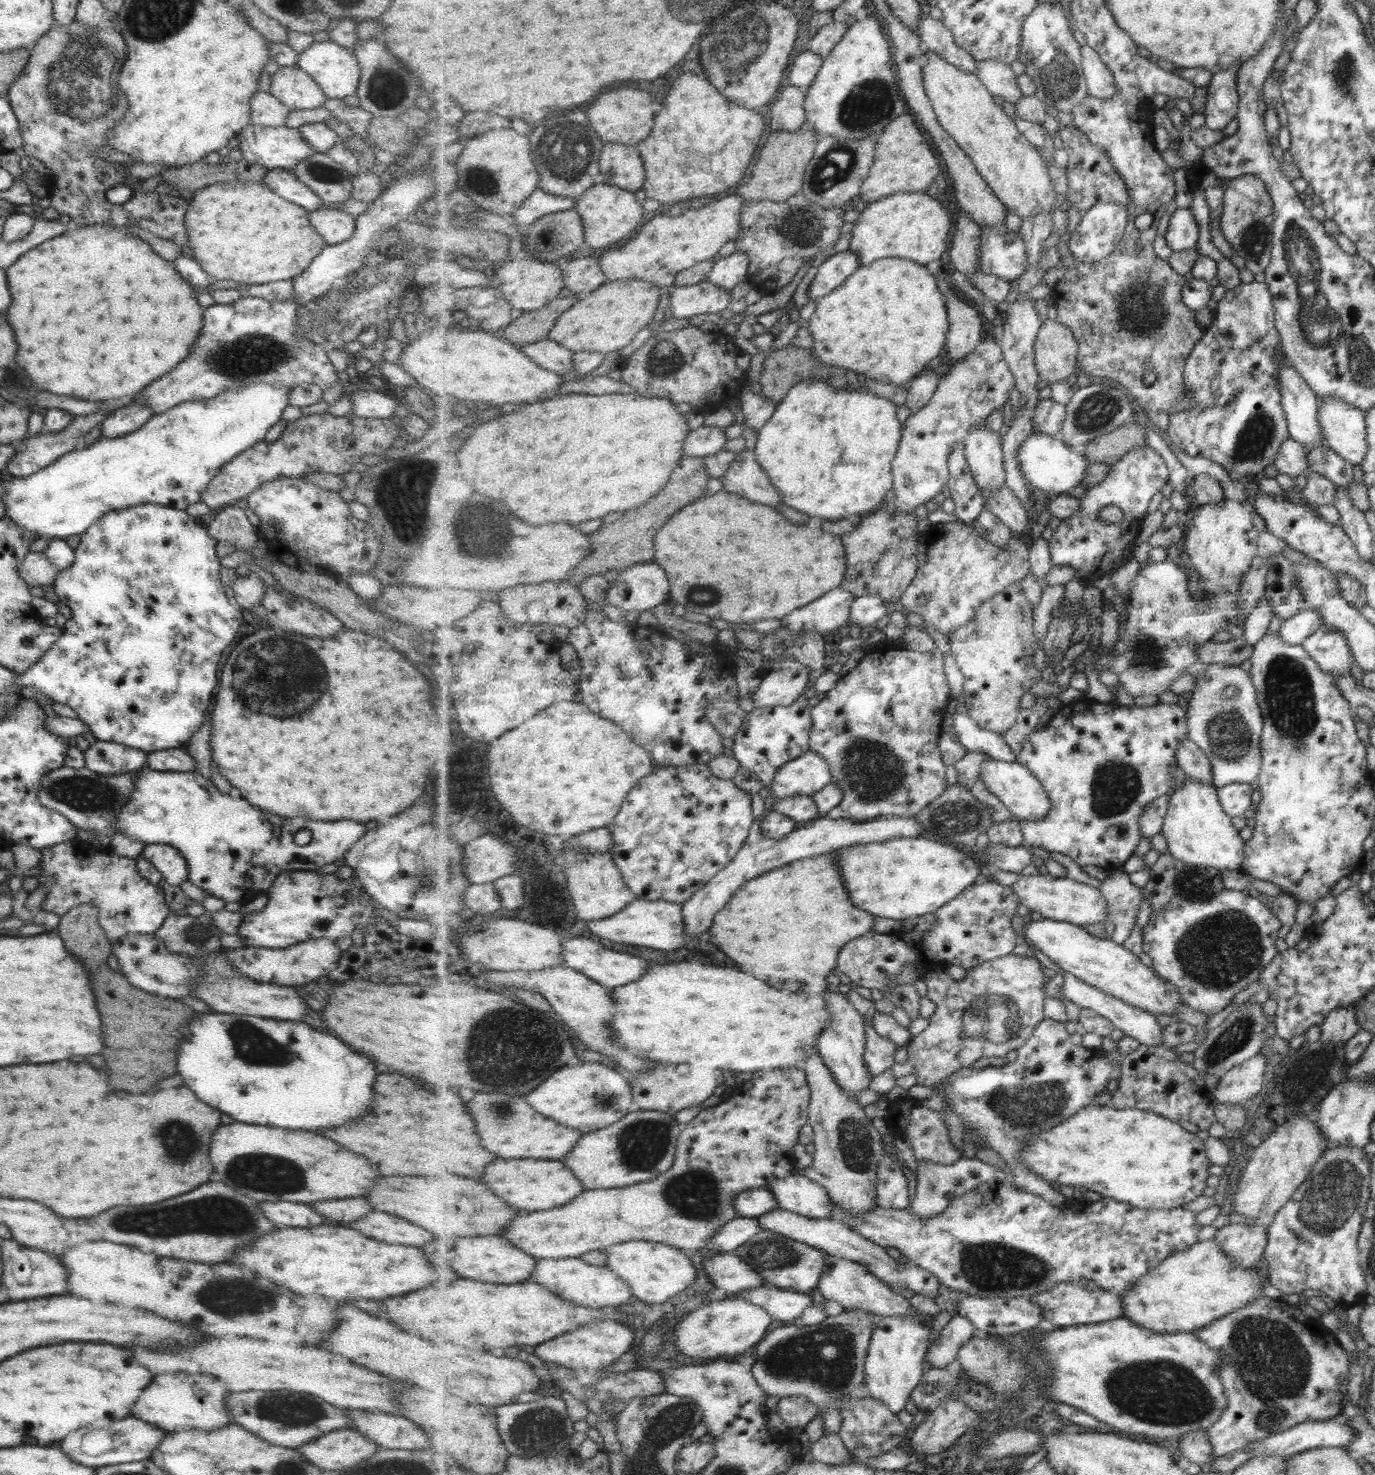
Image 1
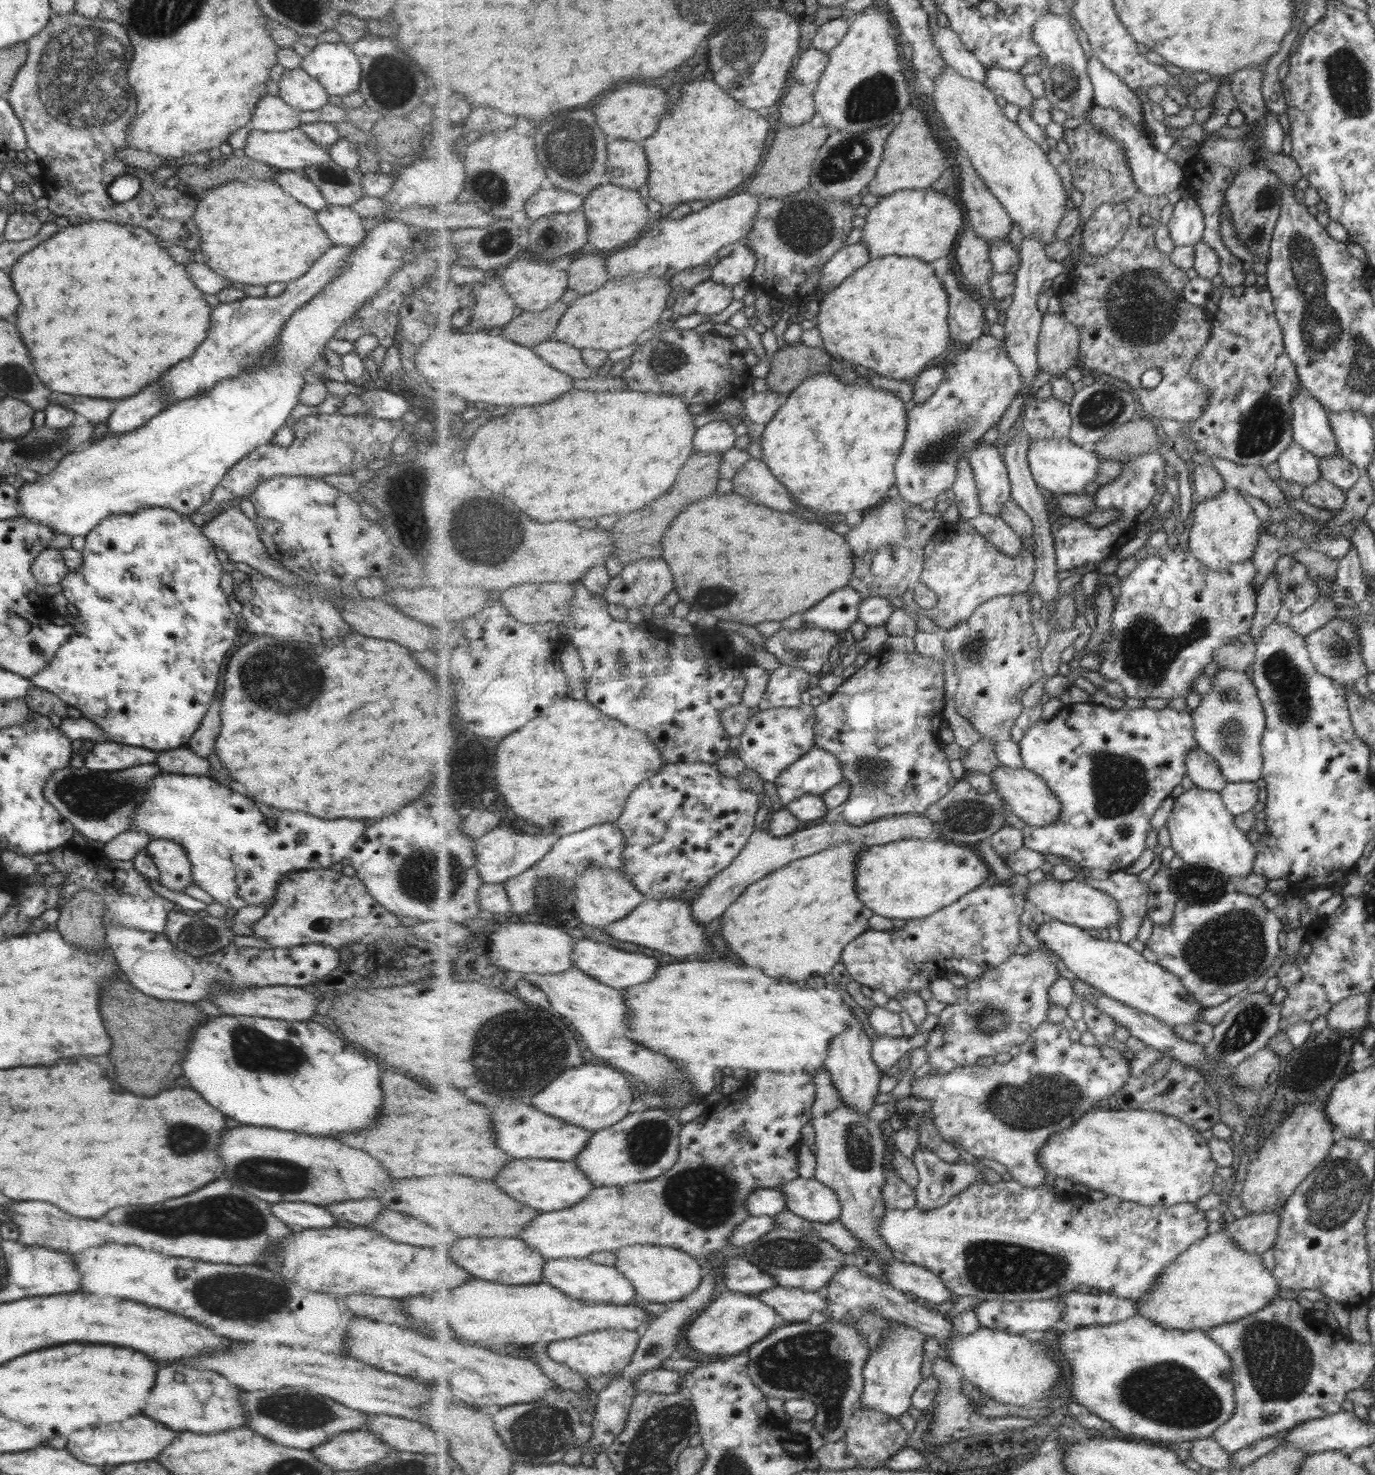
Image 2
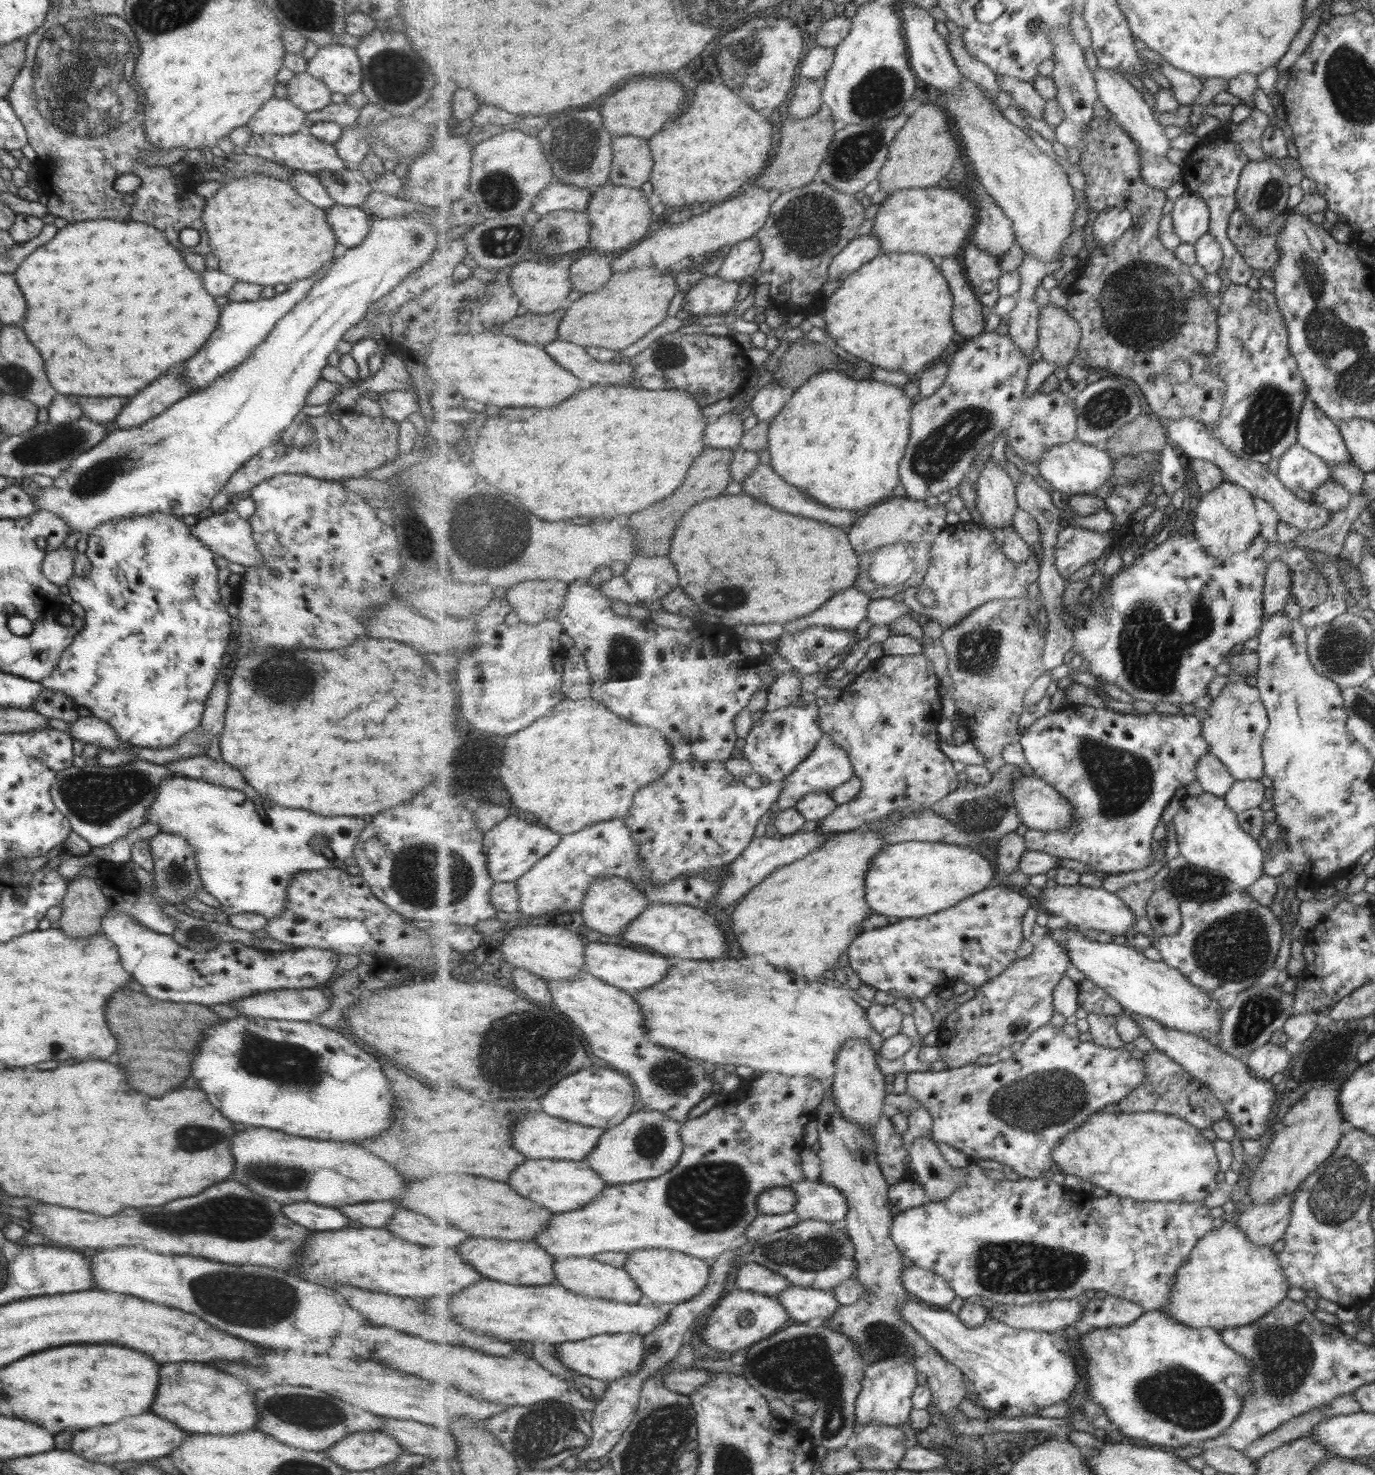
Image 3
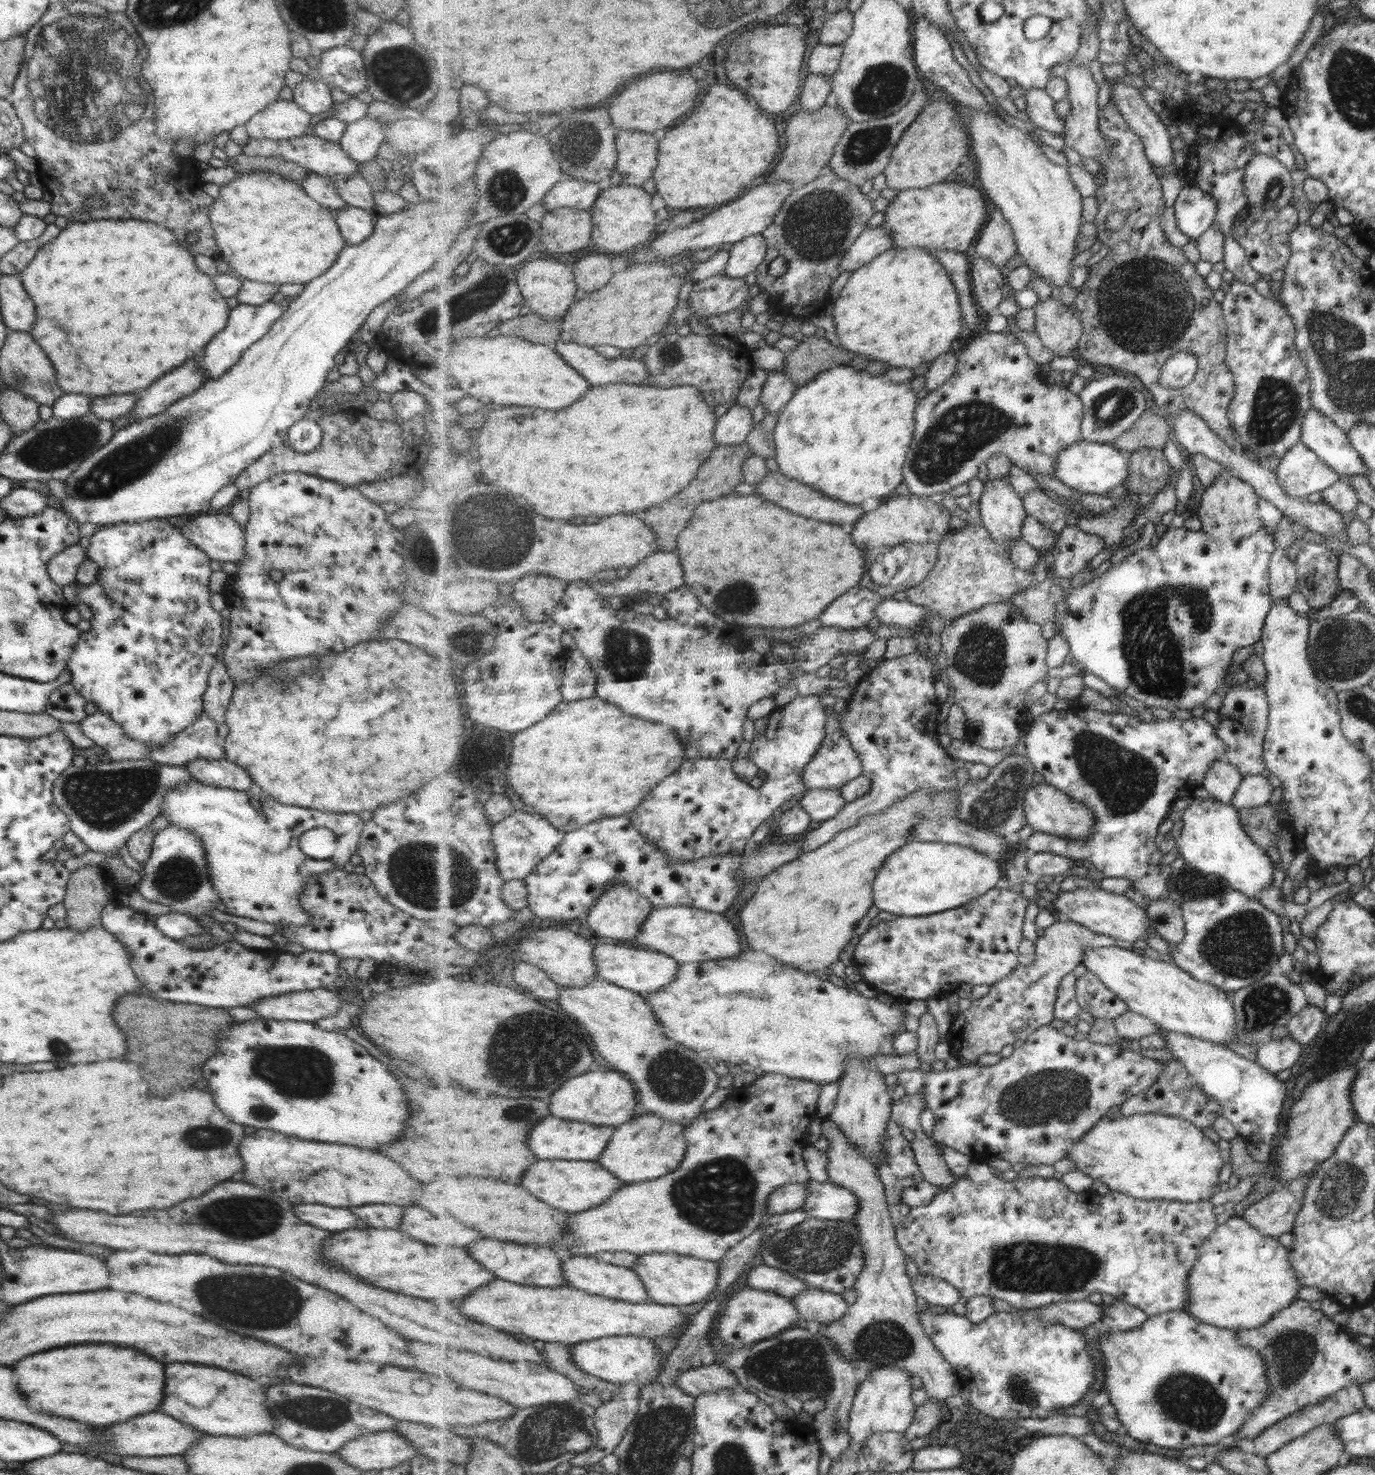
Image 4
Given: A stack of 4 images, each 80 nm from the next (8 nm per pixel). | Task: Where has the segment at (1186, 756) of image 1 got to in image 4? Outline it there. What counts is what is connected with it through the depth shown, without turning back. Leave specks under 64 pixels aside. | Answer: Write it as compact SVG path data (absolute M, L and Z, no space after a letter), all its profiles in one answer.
M1226 759L1213 762L1206 772L1204 788L1218 801L1229 803L1242 776Z

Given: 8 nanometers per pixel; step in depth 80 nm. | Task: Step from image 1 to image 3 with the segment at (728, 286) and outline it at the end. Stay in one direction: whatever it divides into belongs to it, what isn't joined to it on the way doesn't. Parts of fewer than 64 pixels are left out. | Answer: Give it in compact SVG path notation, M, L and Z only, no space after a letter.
M756 237L732 245L717 276L731 282L742 281L760 269L764 251Z

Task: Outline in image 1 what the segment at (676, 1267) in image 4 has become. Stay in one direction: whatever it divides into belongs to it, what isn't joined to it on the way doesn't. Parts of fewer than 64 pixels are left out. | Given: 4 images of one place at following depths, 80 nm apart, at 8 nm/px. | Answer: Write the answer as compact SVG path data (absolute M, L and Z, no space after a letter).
M623 1241L603 1251L608 1258L606 1265L632 1286L634 1296L645 1302L667 1302L676 1294L688 1290L697 1278L697 1268L689 1259L690 1253L665 1243Z

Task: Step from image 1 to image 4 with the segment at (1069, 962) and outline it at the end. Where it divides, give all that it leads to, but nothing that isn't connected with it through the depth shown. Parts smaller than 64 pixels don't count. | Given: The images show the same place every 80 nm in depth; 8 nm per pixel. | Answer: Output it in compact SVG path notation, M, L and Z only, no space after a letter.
M1119 946L1093 947L1085 951L1082 964L1095 973L1105 986L1128 1004L1128 1010L1151 1018L1162 1030L1188 1034L1206 1041L1234 1042L1235 1014L1231 994L1211 983L1195 979L1173 962L1143 955Z

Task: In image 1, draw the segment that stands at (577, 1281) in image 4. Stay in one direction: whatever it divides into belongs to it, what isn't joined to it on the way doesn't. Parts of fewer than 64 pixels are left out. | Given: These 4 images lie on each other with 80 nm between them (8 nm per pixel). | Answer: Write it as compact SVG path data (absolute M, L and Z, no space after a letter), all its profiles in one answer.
M580 1257L538 1259L532 1280L541 1286L548 1287L561 1298L569 1299L571 1302L588 1306L591 1309L618 1307L627 1304L634 1297L632 1286L629 1286L624 1278L613 1272L607 1265L595 1266Z

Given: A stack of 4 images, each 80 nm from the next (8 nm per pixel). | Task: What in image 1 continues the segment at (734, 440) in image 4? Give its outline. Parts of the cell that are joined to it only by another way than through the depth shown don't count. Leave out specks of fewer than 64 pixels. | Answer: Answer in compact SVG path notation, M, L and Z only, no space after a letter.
M702 426L691 431L687 440L684 441L685 456L708 457L717 454L728 440L725 427L711 428L711 426Z

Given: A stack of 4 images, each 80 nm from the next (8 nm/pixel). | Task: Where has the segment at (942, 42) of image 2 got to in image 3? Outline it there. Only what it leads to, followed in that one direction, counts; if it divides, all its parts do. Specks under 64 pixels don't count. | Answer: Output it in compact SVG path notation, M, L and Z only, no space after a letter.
M949 34L950 37L946 38L948 47L950 48L954 61L964 76L994 94L1003 91L998 83L998 75L996 72L970 54L961 36Z

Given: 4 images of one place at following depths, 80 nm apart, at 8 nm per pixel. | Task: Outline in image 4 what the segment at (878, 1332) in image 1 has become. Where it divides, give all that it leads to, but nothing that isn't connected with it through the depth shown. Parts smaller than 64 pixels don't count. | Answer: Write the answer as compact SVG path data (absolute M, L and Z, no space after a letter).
M883 1368L863 1378L850 1414L850 1433L857 1453L862 1453L868 1438L880 1432L906 1433L915 1418L917 1405L912 1399L913 1384L907 1370L901 1368Z

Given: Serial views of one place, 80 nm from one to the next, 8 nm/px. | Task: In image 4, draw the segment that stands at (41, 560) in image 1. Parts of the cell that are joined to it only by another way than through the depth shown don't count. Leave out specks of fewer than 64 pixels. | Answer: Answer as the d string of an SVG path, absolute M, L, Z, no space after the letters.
M78 544L69 545L47 561L46 571L51 582L57 586L71 585L77 565L86 557L86 552Z

